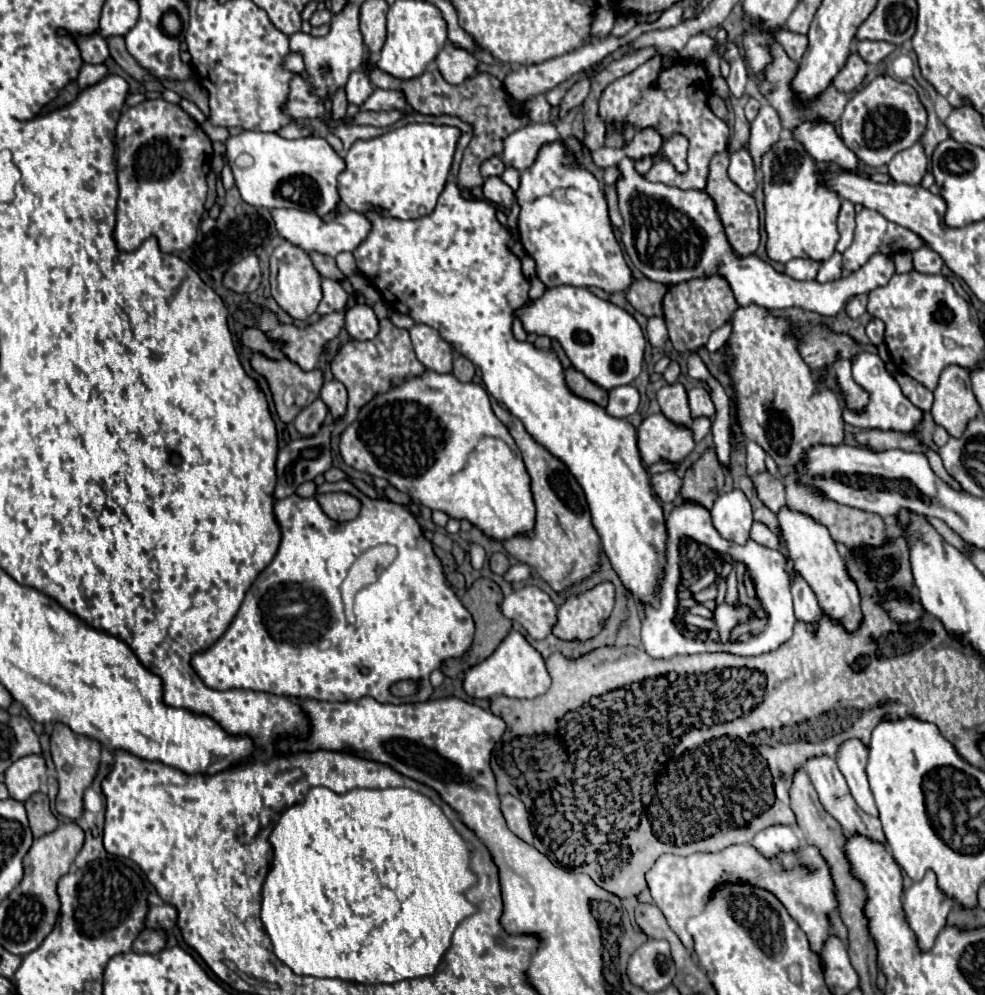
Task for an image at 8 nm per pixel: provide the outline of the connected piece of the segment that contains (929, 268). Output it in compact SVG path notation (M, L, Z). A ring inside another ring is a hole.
M923 246L923 248L919 248L919 250L913 252L913 264L915 264L917 272L939 274L939 270L943 266L943 260L941 260L941 256L935 250Z

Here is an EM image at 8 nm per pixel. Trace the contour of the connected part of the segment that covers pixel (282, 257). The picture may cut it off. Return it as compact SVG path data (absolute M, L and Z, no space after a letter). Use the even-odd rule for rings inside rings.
M283 240L271 254L271 268L279 268L277 276L271 280L271 294L277 304L295 320L309 318L321 302L321 276L313 266L309 254Z

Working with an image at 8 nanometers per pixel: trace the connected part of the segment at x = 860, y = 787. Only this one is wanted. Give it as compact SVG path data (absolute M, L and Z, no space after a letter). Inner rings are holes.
M849 738L839 746L839 750L835 754L835 762L837 762L841 774L845 776L849 792L851 792L853 800L857 802L857 806L863 812L877 816L879 812L875 808L875 798L871 796L869 782L865 776L867 746L859 738Z

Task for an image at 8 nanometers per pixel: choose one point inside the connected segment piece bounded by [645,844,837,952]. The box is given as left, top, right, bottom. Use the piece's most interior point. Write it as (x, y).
(680, 886)

